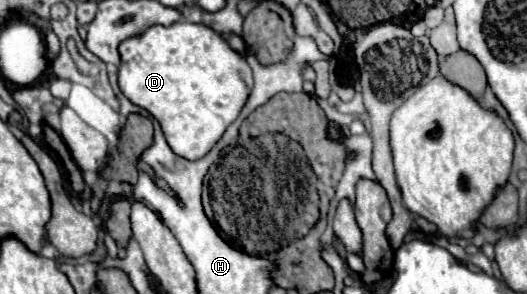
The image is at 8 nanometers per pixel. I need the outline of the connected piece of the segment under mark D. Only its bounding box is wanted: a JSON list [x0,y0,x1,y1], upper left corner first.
[118,20,254,160]

